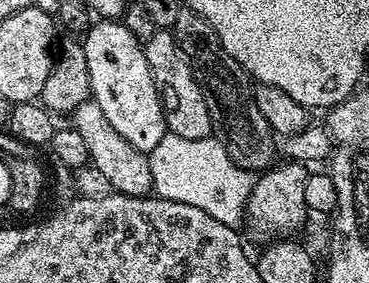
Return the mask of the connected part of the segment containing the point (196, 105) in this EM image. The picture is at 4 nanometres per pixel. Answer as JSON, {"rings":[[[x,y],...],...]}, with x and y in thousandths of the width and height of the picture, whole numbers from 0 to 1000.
{"rings":[[[425,110],[404,145],[388,148],[388,166],[396,223],[407,233],[407,265],[434,339],[455,466],[493,477],[493,491],[558,491],[577,481],[569,378],[558,378],[558,350],[547,350],[547,322],[537,293],[526,293],[515,223],[504,194],[493,194],[474,117]]]}

